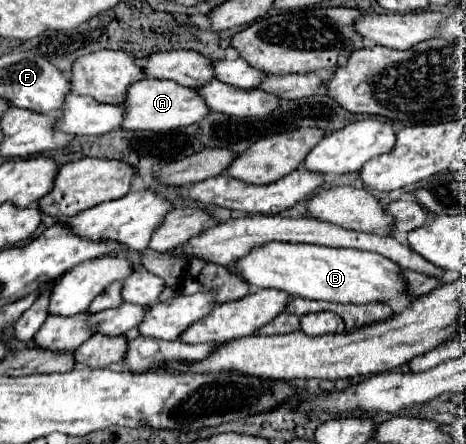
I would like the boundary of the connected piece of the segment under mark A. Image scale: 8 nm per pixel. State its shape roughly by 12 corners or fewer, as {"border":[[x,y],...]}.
{"border":[[150,76],[128,88],[124,130],[198,124],[196,88]]}

